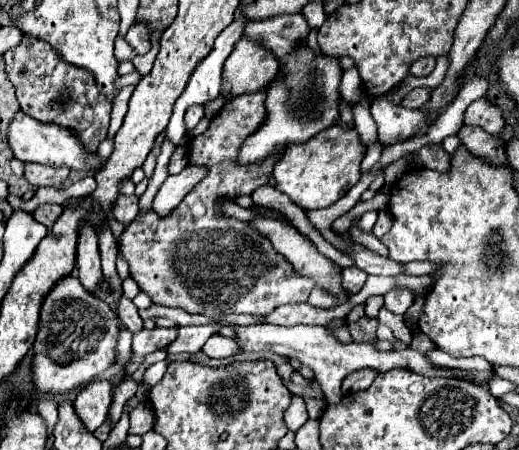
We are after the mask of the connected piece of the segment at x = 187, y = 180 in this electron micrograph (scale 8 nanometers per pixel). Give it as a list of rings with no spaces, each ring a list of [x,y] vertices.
[[[186,167],[180,175],[168,177],[152,201],[152,211],[158,217],[170,215],[176,209],[176,205],[184,199],[184,195],[200,181],[200,175],[204,175],[200,167]]]

